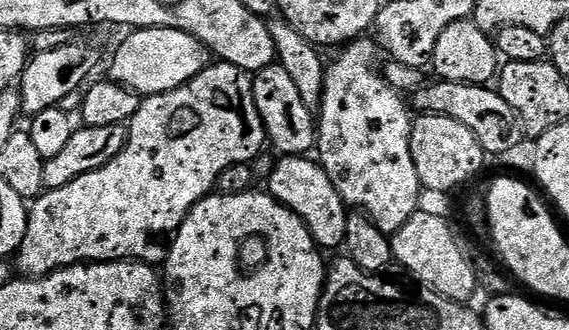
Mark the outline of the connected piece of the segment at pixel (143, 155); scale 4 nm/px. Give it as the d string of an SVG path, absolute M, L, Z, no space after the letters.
M211 63L204 71L200 71L200 75L196 75L196 79L192 79L184 87L176 87L176 91L145 98L140 111L136 111L134 118L128 122L125 151L116 155L116 159L104 163L104 167L100 167L96 171L88 171L84 175L72 179L72 183L64 183L64 187L45 190L41 196L35 197L32 201L26 218L26 234L16 254L17 272L27 278L47 277L49 273L55 273L58 269L66 269L69 265L100 261L141 261L142 264L151 267L161 266L170 251L172 235L177 233L186 216L192 211L192 207L215 192L220 175L224 171L228 171L228 167L253 162L255 160L253 157L261 151L262 144L264 146L267 144L266 128L260 117L260 111L256 111L256 99L252 99L253 86L251 74L246 73L240 67L232 67L225 63Z

